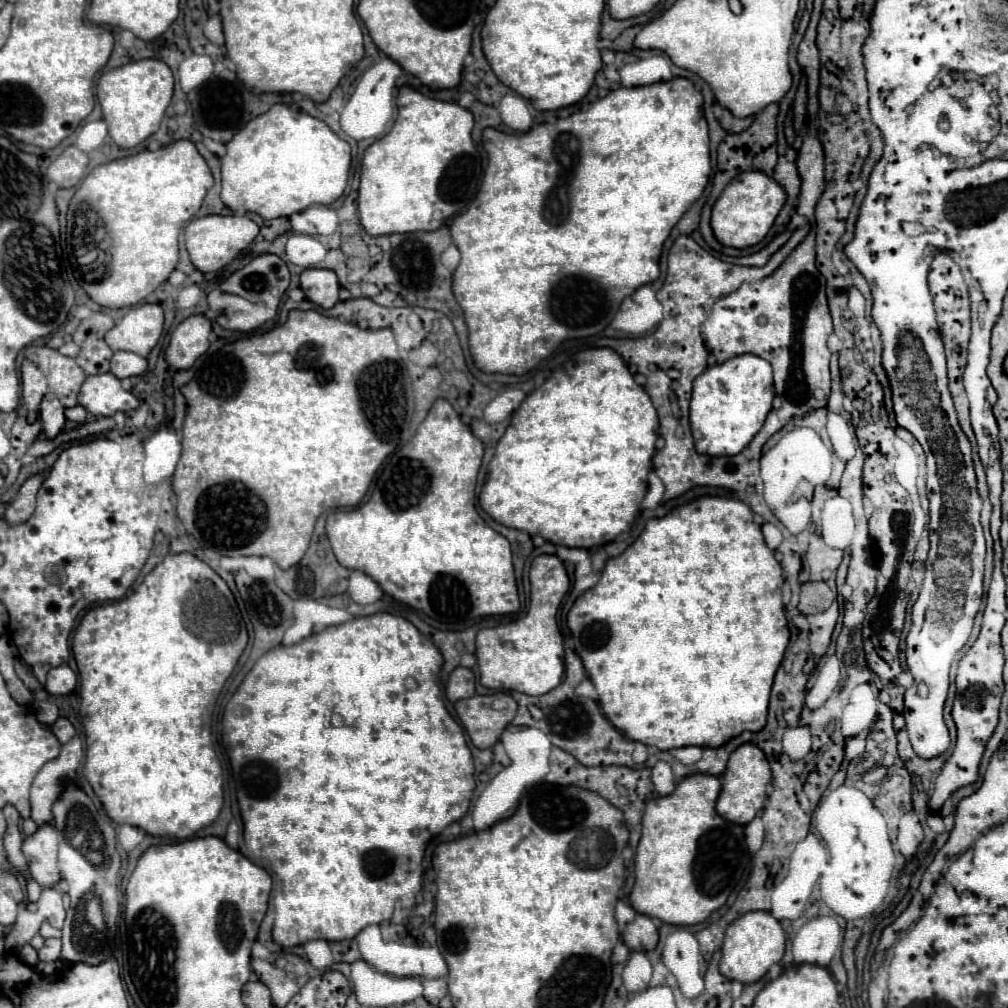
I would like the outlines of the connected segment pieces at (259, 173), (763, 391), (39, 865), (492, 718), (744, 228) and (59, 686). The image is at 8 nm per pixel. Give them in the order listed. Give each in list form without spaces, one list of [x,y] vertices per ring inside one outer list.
[[[279,103],[279,105],[273,105],[267,113],[251,119],[227,143],[227,153],[221,159],[221,183],[223,183],[221,201],[231,211],[243,209],[249,213],[259,213],[265,219],[289,217],[297,211],[307,209],[309,205],[315,205],[315,203],[329,205],[335,199],[339,199],[349,179],[349,165],[351,165],[349,143],[339,139],[327,127],[327,123],[303,111],[296,111],[285,103]]]
[[[737,355],[725,363],[707,367],[693,381],[691,395],[691,435],[697,453],[703,455],[737,455],[761,429],[775,397],[773,369],[757,355]]]
[[[53,827],[37,829],[37,833],[25,837],[23,841],[23,853],[27,857],[31,877],[43,889],[53,889],[63,879],[57,867],[57,849],[59,849],[59,841]]]
[[[507,693],[473,695],[457,701],[455,711],[477,749],[493,747],[517,713],[517,703]]]
[[[759,171],[739,173],[739,177],[735,177],[725,187],[725,191],[721,193],[721,197],[717,199],[717,203],[713,207],[711,227],[715,231],[715,237],[723,245],[737,247],[737,249],[757,245],[769,233],[783,203],[785,203],[785,191],[775,179],[771,179],[769,175],[759,173]]]
[[[61,665],[61,667],[55,667],[49,671],[45,689],[51,695],[69,695],[75,689],[75,685],[77,685],[75,673],[67,665]]]

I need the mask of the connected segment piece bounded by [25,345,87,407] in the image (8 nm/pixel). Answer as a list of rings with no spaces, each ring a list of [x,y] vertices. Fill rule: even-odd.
[[[29,345],[25,349],[25,357],[39,365],[49,381],[49,391],[55,393],[55,397],[59,397],[65,407],[77,405],[77,393],[87,375],[75,363],[75,359],[65,357],[57,349],[45,345]]]

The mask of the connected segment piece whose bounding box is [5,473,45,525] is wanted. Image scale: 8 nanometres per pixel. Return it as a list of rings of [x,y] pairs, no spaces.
[[[37,473],[37,475],[31,475],[21,485],[17,499],[11,501],[7,511],[5,511],[5,521],[7,523],[17,525],[17,523],[27,521],[27,517],[33,515],[33,511],[35,511],[35,497],[37,497],[37,491],[39,491],[43,479],[45,479],[45,473]]]

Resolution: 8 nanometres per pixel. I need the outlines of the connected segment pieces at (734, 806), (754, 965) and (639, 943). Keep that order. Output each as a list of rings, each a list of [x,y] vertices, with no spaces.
[[[743,743],[739,745],[727,761],[725,773],[723,773],[723,787],[719,799],[717,799],[717,813],[721,817],[727,817],[731,823],[745,825],[749,823],[761,809],[767,799],[767,783],[771,781],[771,769],[765,753],[753,745],[753,743]]]
[[[751,911],[735,919],[727,931],[721,949],[723,957],[719,963],[721,975],[727,979],[737,979],[741,983],[753,983],[761,979],[773,963],[779,963],[785,953],[785,931],[781,923],[769,911]]]
[[[637,913],[631,923],[623,929],[623,943],[633,951],[651,951],[657,947],[659,931],[649,915]]]

